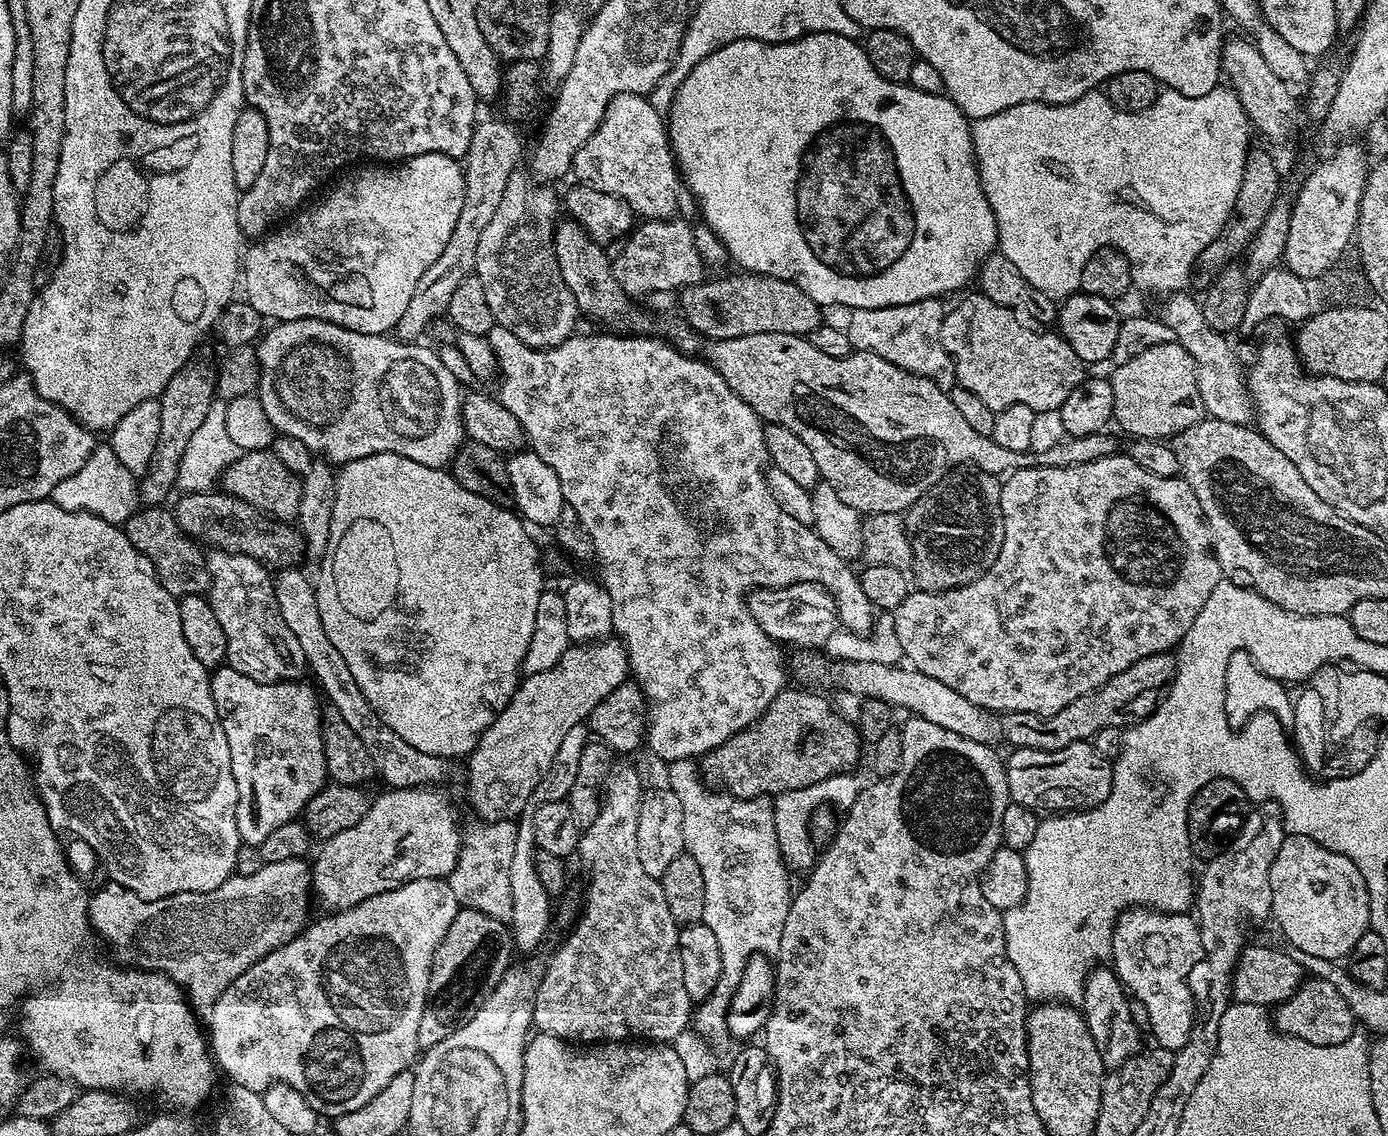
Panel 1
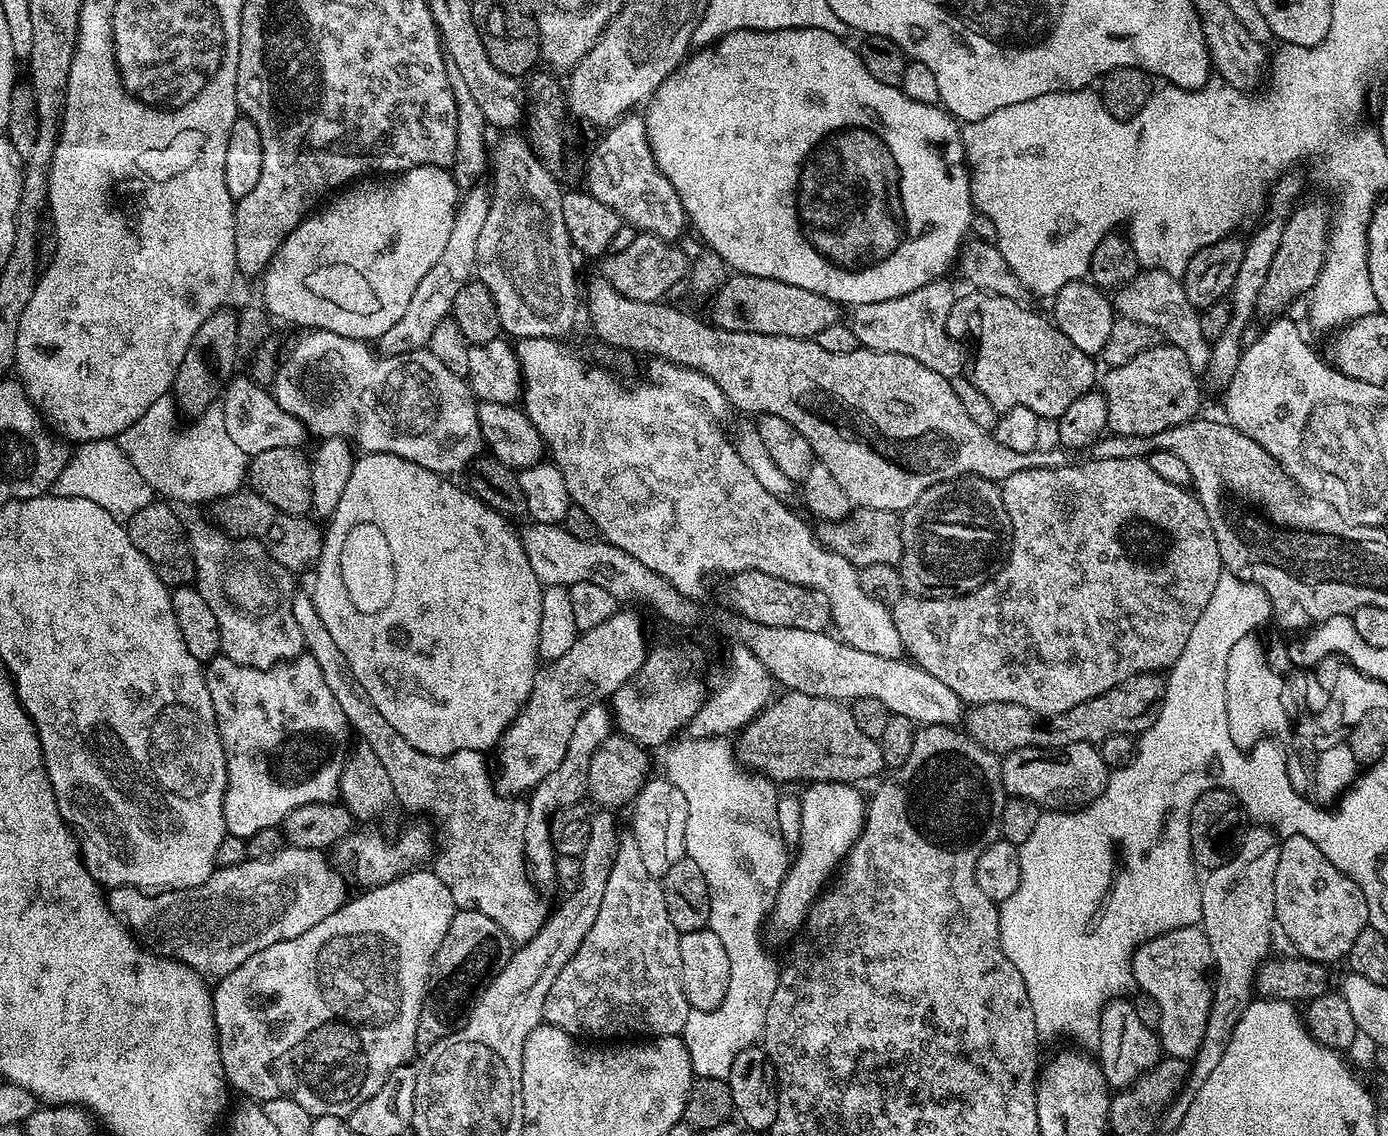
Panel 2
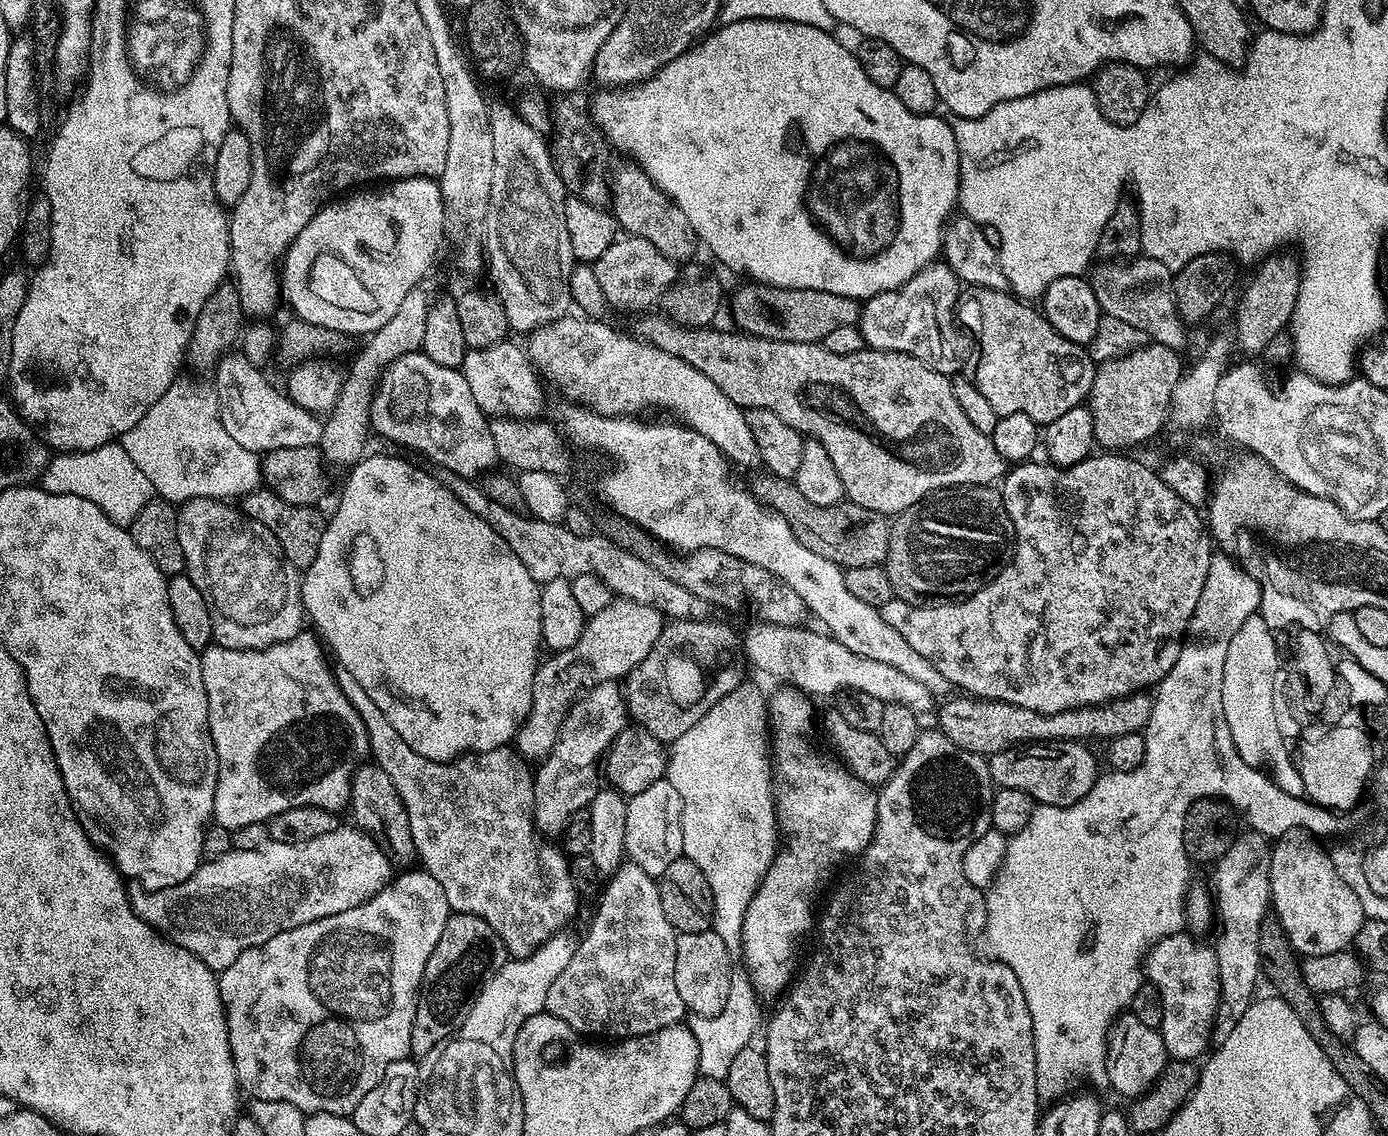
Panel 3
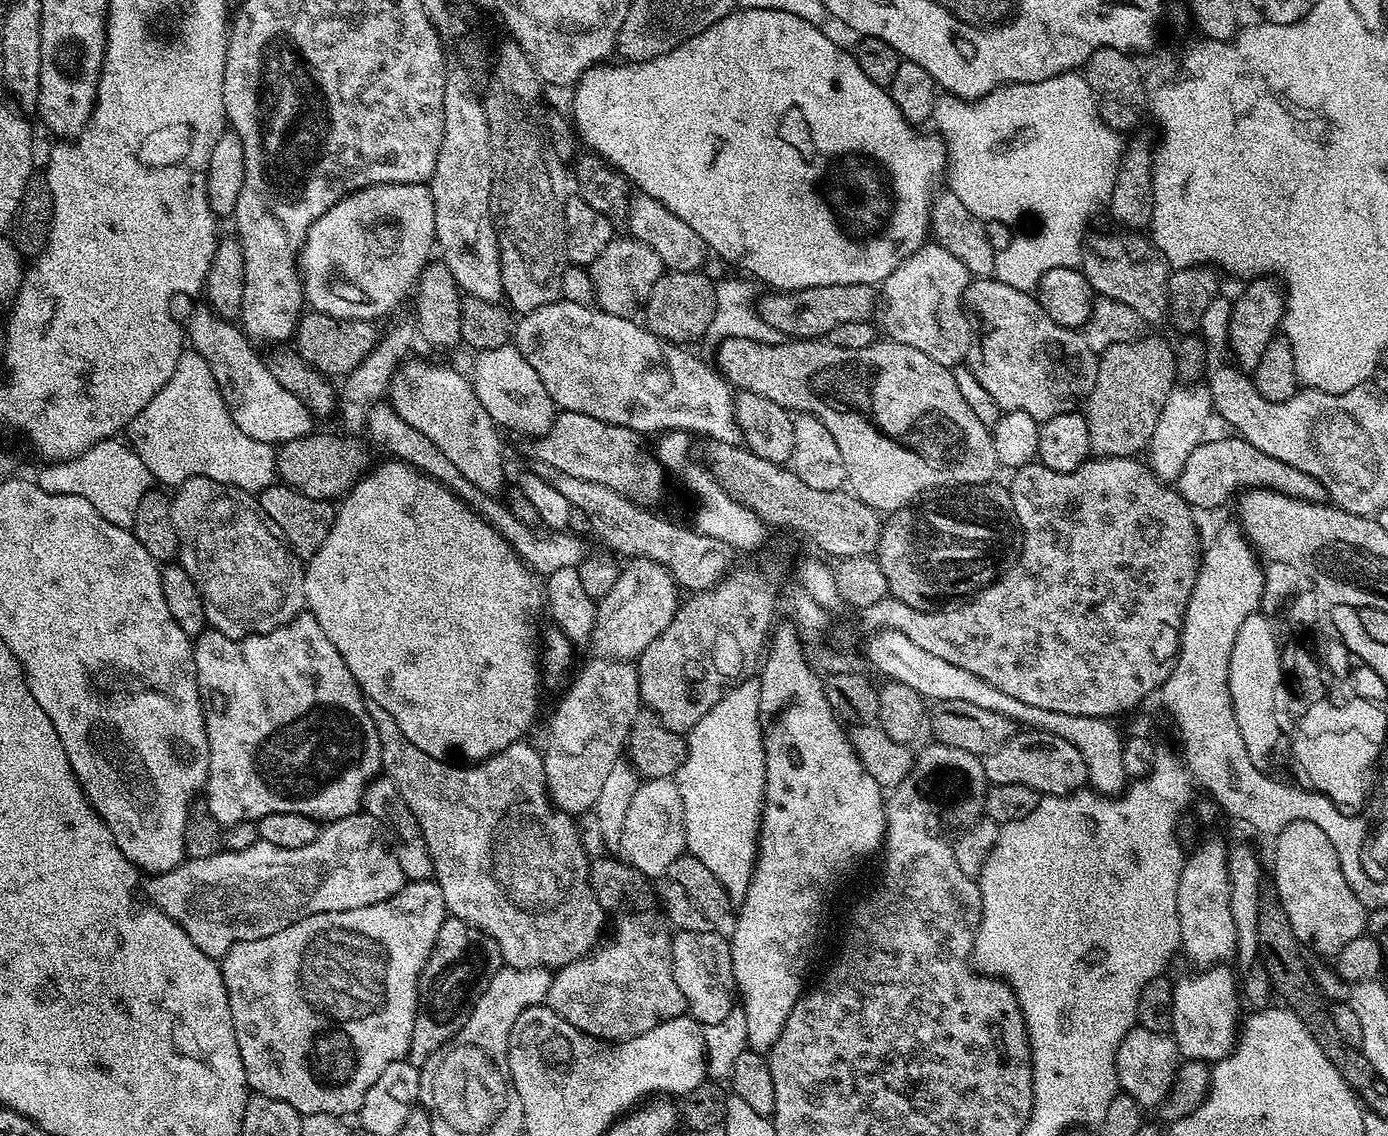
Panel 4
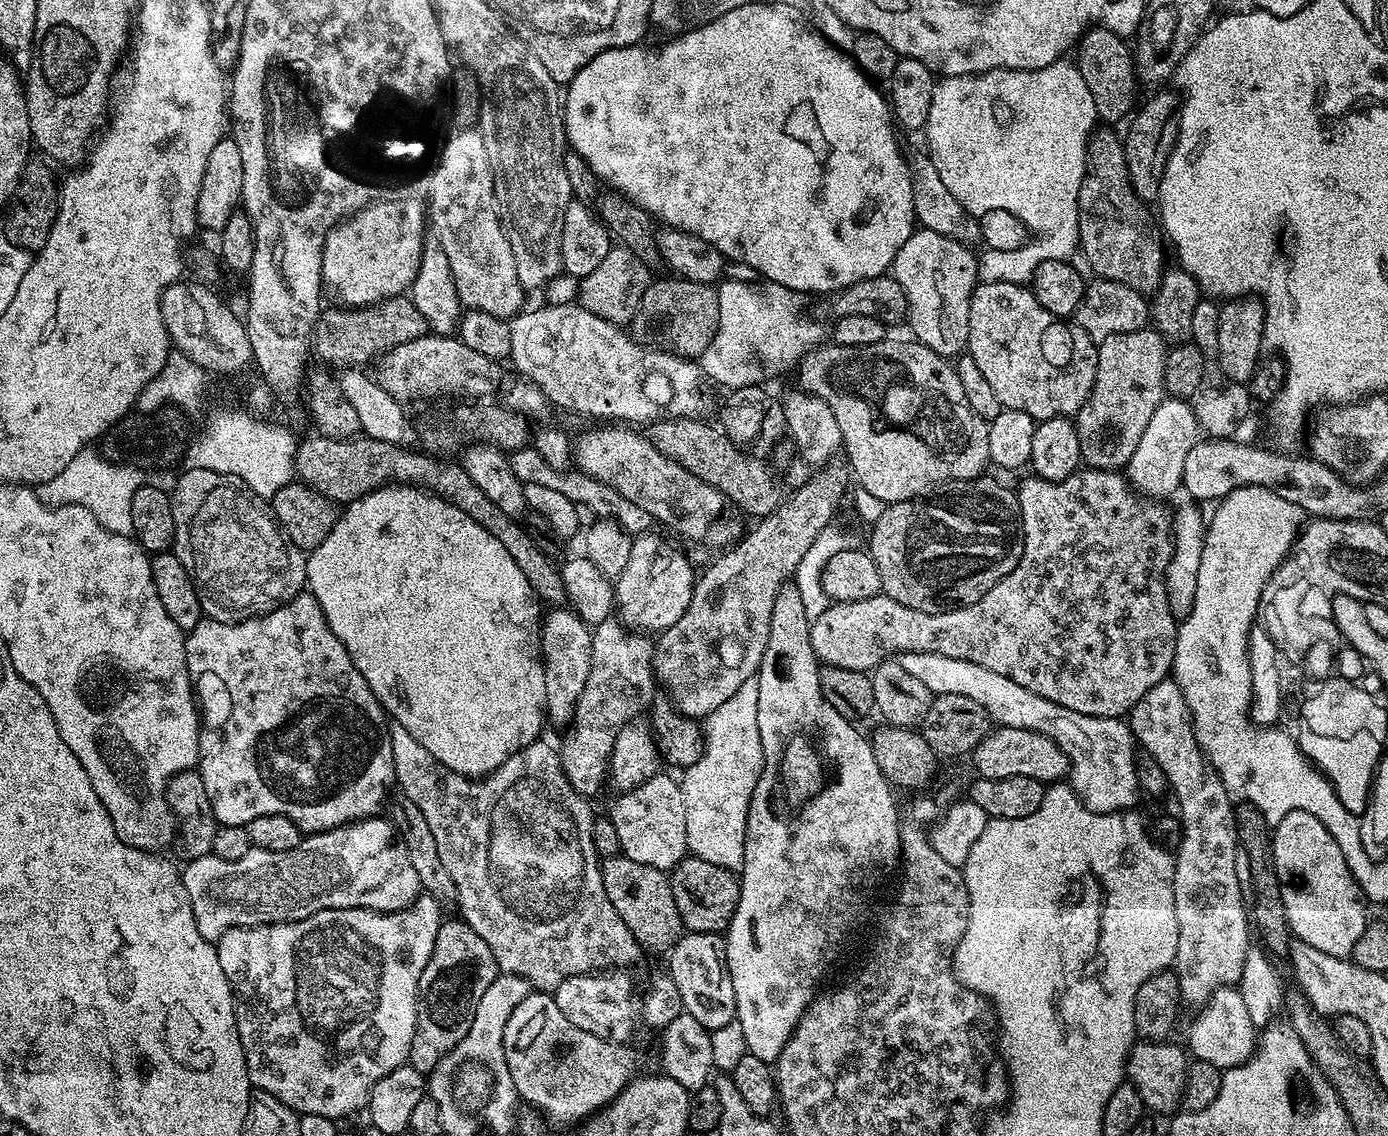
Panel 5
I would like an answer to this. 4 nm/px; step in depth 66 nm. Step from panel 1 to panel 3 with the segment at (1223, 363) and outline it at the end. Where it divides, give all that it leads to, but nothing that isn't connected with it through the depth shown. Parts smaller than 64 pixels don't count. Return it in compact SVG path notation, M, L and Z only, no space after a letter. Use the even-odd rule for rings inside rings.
M1145 255L1129 259L1127 262L1100 263L1104 264L1097 263L1091 269L1090 283L1096 291L1101 309L1107 315L1122 318L1138 326L1156 342L1176 342L1172 340L1185 339L1186 325L1176 305L1173 269L1166 267L1161 260Z

